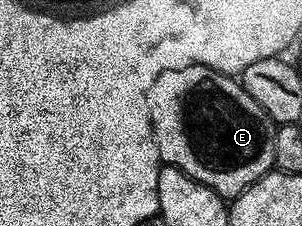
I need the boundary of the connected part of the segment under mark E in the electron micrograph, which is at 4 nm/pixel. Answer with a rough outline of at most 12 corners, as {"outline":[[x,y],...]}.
{"outline":[[196,63],[148,91],[161,164],[221,197],[273,170],[277,124]]}

